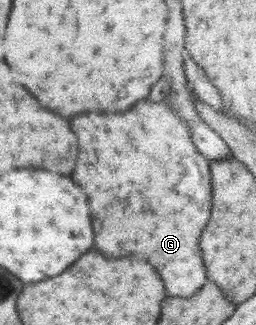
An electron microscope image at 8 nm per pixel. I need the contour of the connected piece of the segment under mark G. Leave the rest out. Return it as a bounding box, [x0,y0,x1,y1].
[70,100,213,298]

